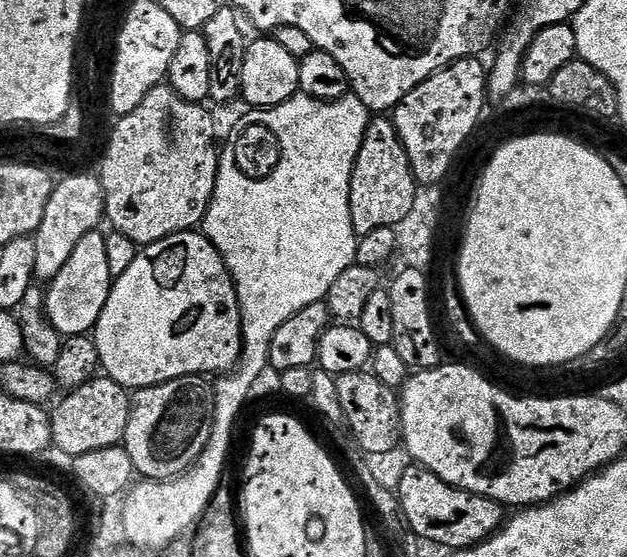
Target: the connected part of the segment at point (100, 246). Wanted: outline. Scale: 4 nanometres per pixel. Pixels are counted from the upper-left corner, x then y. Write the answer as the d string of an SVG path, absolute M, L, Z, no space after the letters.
M99 229L92 230L78 242L65 267L51 279L50 290L47 289L44 311L49 322L62 336L72 337L93 331L109 298L114 279L107 263L107 235L101 232Z

